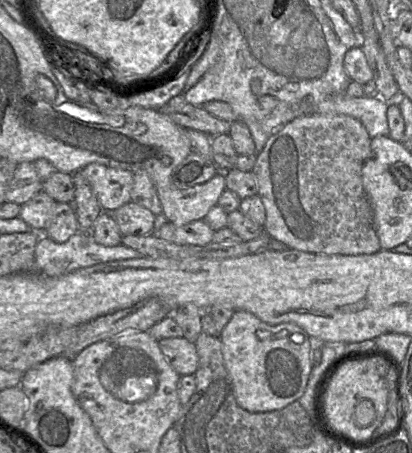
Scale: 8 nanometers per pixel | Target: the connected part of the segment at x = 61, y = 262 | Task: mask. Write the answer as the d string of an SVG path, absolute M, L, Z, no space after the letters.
M82 230L77 231L64 243L57 243L45 234L42 234L36 244L34 253L38 271L50 277L58 277L100 263L145 257L140 252L123 244L111 247L98 244L93 239L91 232L85 232Z

